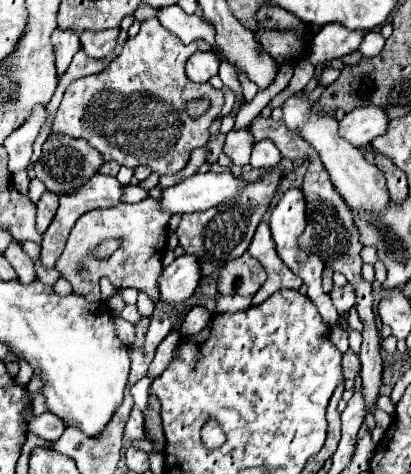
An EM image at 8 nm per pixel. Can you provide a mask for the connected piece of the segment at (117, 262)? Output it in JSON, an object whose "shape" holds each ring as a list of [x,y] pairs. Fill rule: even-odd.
{"shape":[[[145,198],[145,200],[141,200],[141,202],[137,202],[137,204],[117,204],[117,206],[113,206],[113,208],[107,208],[107,210],[91,210],[91,212],[87,212],[87,214],[83,214],[79,220],[77,220],[77,224],[73,226],[73,230],[71,230],[71,234],[69,234],[69,240],[67,240],[67,246],[65,246],[65,250],[63,250],[63,254],[61,254],[61,258],[57,260],[57,270],[63,274],[63,278],[73,286],[73,292],[75,294],[79,294],[79,296],[85,296],[87,300],[91,300],[91,302],[97,302],[99,300],[99,280],[101,278],[109,278],[111,280],[111,284],[117,288],[117,290],[123,290],[123,288],[135,288],[135,290],[139,290],[139,292],[145,292],[155,304],[161,300],[161,294],[159,294],[159,276],[161,276],[161,272],[163,272],[163,264],[161,264],[161,258],[163,258],[163,254],[165,254],[165,248],[167,248],[167,224],[169,224],[169,218],[171,216],[167,216],[167,212],[159,212],[159,204],[155,204],[155,198]],[[107,238],[123,238],[123,244],[119,246],[119,250],[111,256],[111,260],[99,260],[99,264],[95,264],[95,258],[91,256],[91,252],[93,252],[93,248],[95,248],[95,244],[99,244],[99,242],[103,242],[103,240],[107,240]],[[83,266],[85,266],[85,270],[87,272],[91,272],[91,280],[83,280]]]}

